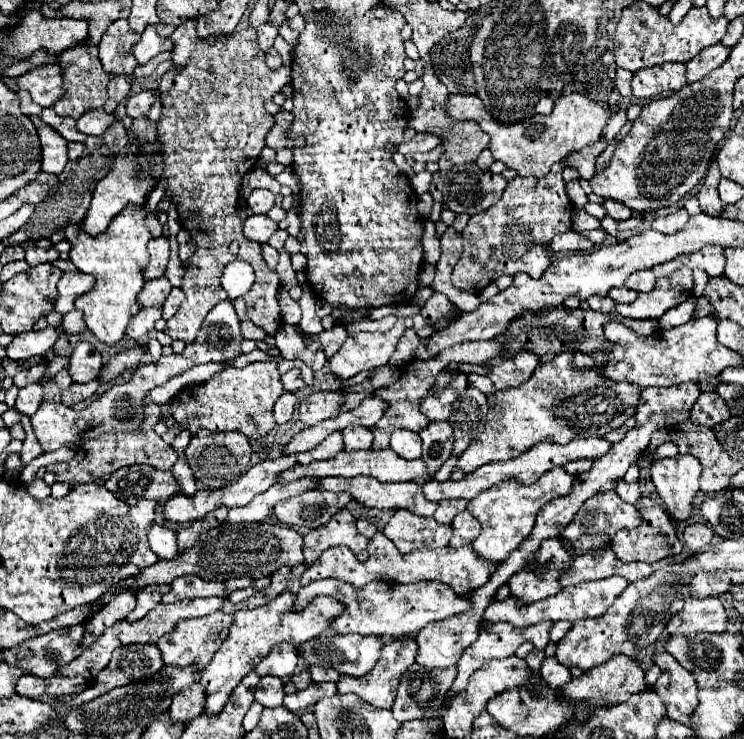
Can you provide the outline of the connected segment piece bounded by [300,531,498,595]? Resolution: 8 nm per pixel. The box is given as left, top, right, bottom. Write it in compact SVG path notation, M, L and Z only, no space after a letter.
M376 531L376 535L368 543L368 559L366 561L358 561L356 555L344 545L332 547L328 551L324 551L312 565L306 567L306 571L300 577L300 585L308 585L310 581L328 579L328 577L346 581L354 587L364 587L366 583L370 583L374 579L390 581L390 583L414 583L414 581L424 581L424 579L436 579L436 581L450 585L456 593L464 595L464 591L472 591L472 589L478 589L484 583L488 583L488 579L496 571L496 567L498 567L498 563L488 563L488 561L480 559L474 553L472 545L464 545L460 549L454 549L454 547L420 549L420 551L402 555L394 547L394 543L382 535L382 531Z

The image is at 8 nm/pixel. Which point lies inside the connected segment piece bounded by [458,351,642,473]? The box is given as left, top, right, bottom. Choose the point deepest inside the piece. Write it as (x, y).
(558, 404)

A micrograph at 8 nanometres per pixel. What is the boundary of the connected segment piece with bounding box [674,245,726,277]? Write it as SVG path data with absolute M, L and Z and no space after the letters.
M702 247L700 251L692 253L692 255L680 255L678 259L674 259L674 263L678 265L688 265L688 267L700 267L704 269L710 277L722 275L724 273L724 253L720 247Z

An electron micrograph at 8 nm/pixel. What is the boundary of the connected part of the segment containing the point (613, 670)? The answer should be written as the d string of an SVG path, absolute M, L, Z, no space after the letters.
M614 655L600 667L592 667L592 671L584 671L584 675L580 677L572 677L570 683L566 683L560 691L564 691L564 695L568 695L570 699L588 699L588 703L592 703L594 707L612 707L616 703L624 703L630 695L640 693L644 689L644 671L640 663L636 659L628 659L628 655Z

